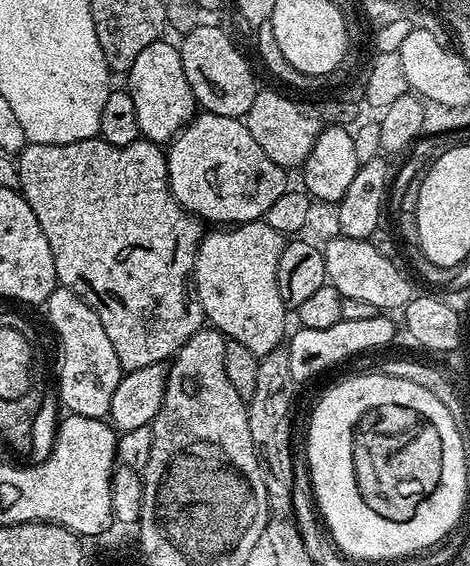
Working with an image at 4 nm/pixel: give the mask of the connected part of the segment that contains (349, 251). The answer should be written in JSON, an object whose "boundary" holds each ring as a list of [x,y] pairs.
{"boundary":[[[336,235],[329,245],[323,246],[323,251],[328,281],[340,292],[341,297],[374,303],[382,311],[403,310],[412,300],[414,290],[407,275],[395,265],[397,262],[393,258],[382,255],[382,251],[374,248],[371,240],[359,241],[353,237]]]}

